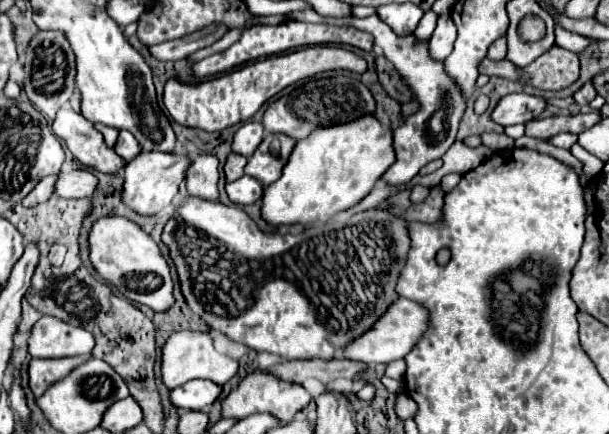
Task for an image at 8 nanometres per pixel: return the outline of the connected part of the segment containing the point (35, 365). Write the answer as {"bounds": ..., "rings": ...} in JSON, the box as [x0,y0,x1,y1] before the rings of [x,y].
{"bounds":[29,357,87,397],"rings":[[[73,357],[73,359],[31,359],[29,363],[29,387],[33,397],[41,397],[43,391],[53,385],[55,381],[63,379],[75,365],[81,365],[87,357]]]}

